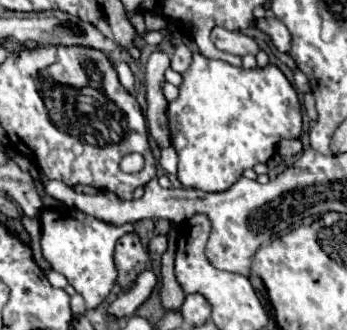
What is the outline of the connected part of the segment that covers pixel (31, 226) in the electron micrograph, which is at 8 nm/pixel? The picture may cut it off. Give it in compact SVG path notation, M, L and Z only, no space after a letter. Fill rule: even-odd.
M20 218L20 220L22 220L22 224L24 224L24 228L26 228L26 232L30 234L31 238L30 248L32 250L33 257L36 263L43 271L48 272L48 270L51 269L51 266L45 260L42 254L40 246L40 237L41 237L40 222L36 222L36 218Z

